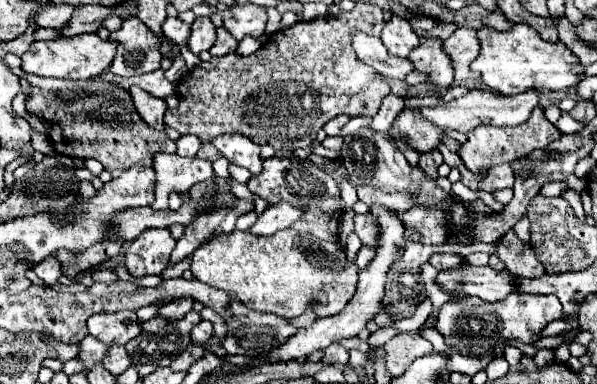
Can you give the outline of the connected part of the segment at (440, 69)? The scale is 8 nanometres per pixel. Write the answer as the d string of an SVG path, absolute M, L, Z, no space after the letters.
M422 38L420 46L408 56L414 70L428 76L428 84L436 92L446 92L454 82L454 70L450 58L442 52L442 40Z

